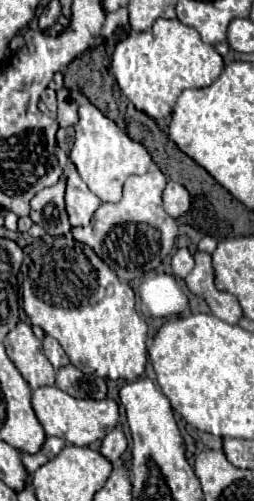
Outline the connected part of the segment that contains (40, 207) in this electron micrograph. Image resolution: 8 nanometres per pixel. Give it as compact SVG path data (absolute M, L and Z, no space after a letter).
M62 178L58 184L38 192L30 202L32 222L40 224L52 236L64 236L70 232L68 214L64 208L64 188L66 180Z

